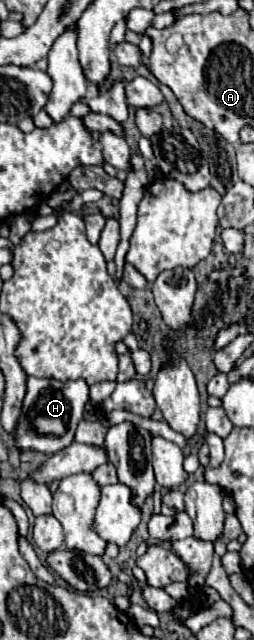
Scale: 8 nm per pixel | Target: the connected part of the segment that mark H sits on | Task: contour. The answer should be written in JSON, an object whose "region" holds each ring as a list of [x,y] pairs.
{"region":[[[28,378],[28,392],[22,406],[22,418],[16,430],[16,448],[22,452],[36,450],[56,454],[62,448],[74,442],[74,432],[82,420],[84,406],[88,402],[86,382],[58,382],[58,380],[40,380]]]}

